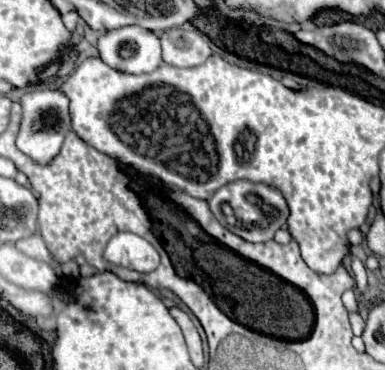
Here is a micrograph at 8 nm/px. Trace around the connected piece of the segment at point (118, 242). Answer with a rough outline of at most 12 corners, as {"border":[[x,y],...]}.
{"border":[[116,233],[106,261],[134,271],[154,271],[156,249],[134,233]]}

